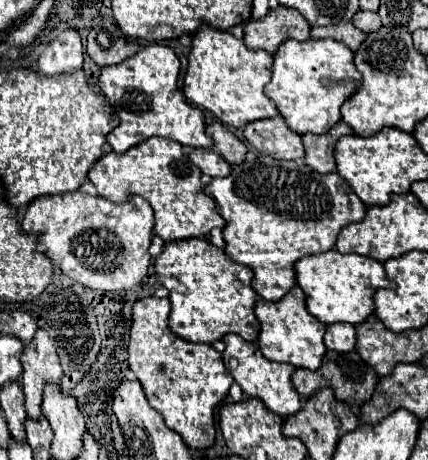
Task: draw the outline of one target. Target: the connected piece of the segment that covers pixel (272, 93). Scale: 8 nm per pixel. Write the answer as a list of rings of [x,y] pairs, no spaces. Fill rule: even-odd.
[[[285,40],[273,56],[273,76],[265,86],[265,94],[277,106],[285,124],[297,134],[321,134],[341,120],[341,104],[355,92],[361,74],[353,64],[353,52],[333,40]]]

